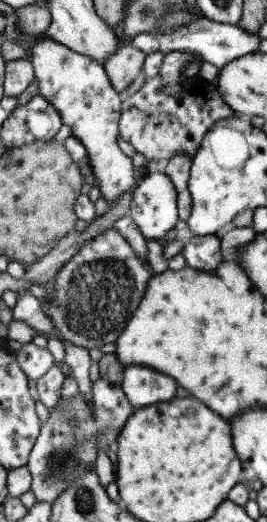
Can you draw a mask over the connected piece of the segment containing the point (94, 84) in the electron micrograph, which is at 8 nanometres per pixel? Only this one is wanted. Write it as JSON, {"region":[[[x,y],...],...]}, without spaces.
{"region":[[[46,39],[27,50],[32,53],[31,61],[41,95],[59,110],[63,123],[70,126],[71,134],[85,143],[88,152],[85,164],[98,182],[100,195],[111,207],[123,198],[123,193],[138,186],[133,160],[117,144],[117,136],[121,136],[123,95],[114,87],[103,63],[74,52],[66,45]]]}

